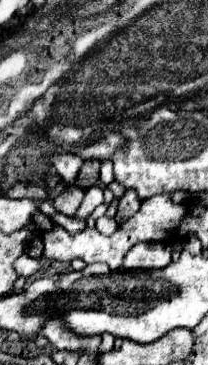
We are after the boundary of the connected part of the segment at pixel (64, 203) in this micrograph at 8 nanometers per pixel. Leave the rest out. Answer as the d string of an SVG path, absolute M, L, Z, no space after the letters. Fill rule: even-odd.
M70 185L70 187L66 187L64 193L60 193L60 195L54 199L54 207L56 207L60 213L72 217L72 215L76 213L76 209L80 207L82 197L84 197L84 191L82 191L78 185Z

